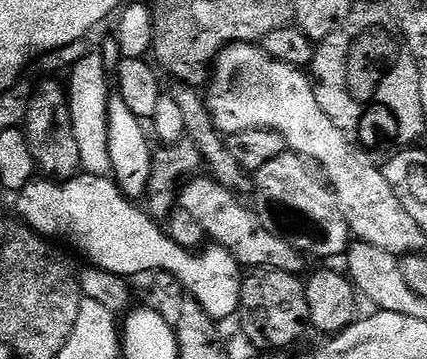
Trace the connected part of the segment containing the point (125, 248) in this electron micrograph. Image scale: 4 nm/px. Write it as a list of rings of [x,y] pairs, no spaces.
[[[119,96],[109,97],[110,164],[121,191],[112,183],[111,177],[99,178],[87,172],[67,182],[35,178],[16,196],[21,221],[44,237],[54,240],[65,238],[69,242],[67,245],[77,255],[85,254],[91,265],[106,268],[106,272],[114,272],[123,278],[135,280],[139,274],[148,276],[153,272],[172,274],[190,297],[206,308],[211,318],[223,320],[231,314],[233,317],[240,309],[242,281],[242,267],[235,256],[215,244],[197,251],[180,246],[147,209],[140,207],[139,210],[128,199],[143,199],[148,193],[148,181],[152,175],[154,146],[148,143],[144,126],[145,123],[130,110],[126,100]]]

